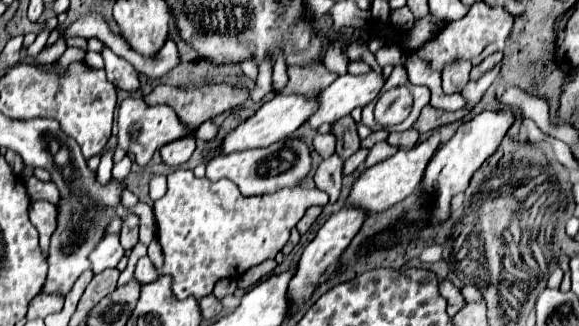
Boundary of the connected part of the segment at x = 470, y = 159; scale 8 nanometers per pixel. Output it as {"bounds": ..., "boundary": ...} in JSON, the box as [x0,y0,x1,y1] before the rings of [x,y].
{"bounds":[421,107,515,221],"boundary":[[[503,107],[499,111],[483,111],[483,113],[475,115],[471,121],[463,123],[457,129],[457,133],[447,143],[443,143],[443,147],[433,155],[431,163],[427,165],[423,183],[421,183],[421,187],[425,191],[435,191],[433,221],[445,221],[449,217],[451,197],[467,189],[469,179],[473,177],[473,173],[483,165],[483,161],[487,157],[491,157],[497,151],[501,139],[505,137],[505,133],[513,125],[513,121],[515,121],[515,115],[507,107]]]}

